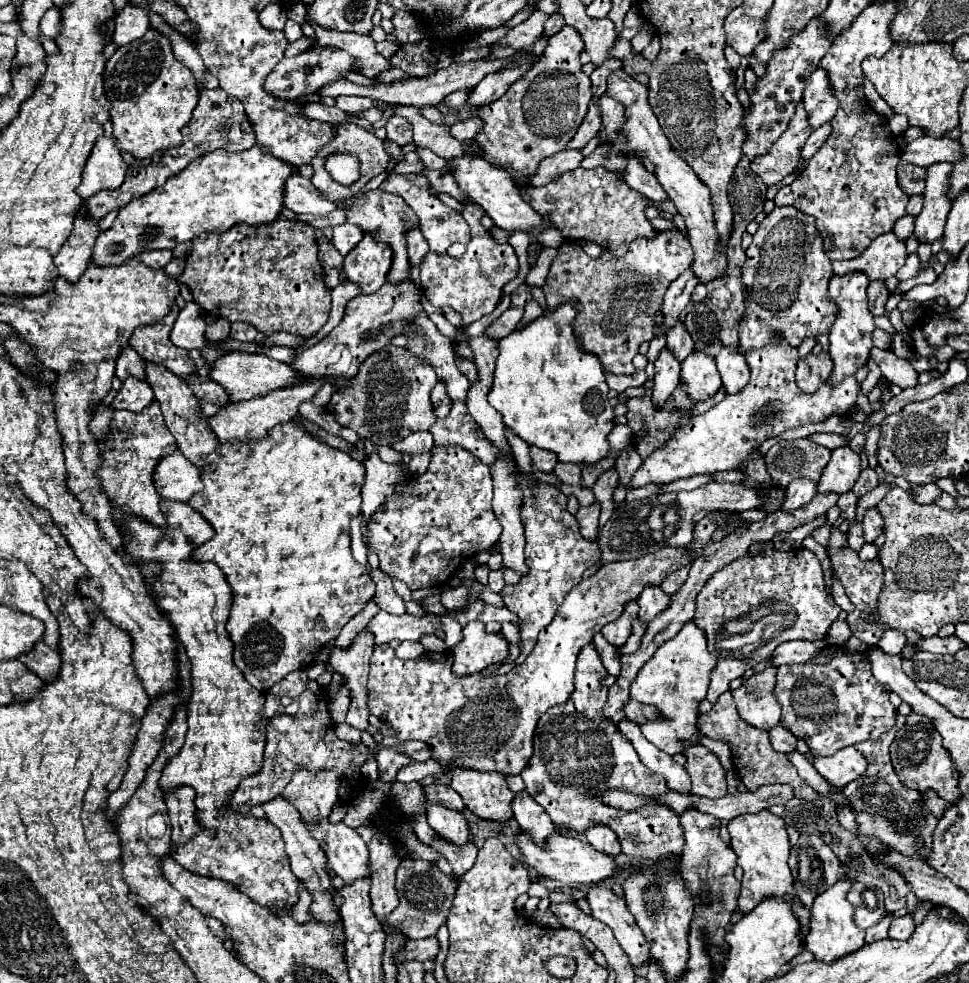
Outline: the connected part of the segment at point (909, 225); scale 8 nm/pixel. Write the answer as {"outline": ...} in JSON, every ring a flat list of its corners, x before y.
{"outline":[[906,214,906,216,902,216,896,224,894,224,894,232,896,232,896,236,900,238,900,240,906,240,912,232,914,232,914,216,910,216,910,214]]}

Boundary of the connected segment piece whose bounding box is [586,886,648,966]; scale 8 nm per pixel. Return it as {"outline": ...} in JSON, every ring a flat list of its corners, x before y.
{"outline":[[606,886,588,888,586,900,592,908,592,916,612,928,618,944,628,954,632,966,640,966,642,962,646,962,648,942,644,940,644,934,636,926,634,916,628,912,626,902]]}

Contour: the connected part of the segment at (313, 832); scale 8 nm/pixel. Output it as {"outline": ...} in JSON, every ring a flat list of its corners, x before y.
{"outline":[[328,818,308,822,306,828,310,836,318,840,322,850,326,852,328,866,344,882,352,882,370,874,368,848,354,828,346,826,344,822,332,824]]}

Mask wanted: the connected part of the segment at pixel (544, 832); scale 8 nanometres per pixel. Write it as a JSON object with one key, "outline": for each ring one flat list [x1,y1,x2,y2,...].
{"outline":[[526,790,514,794,512,812,520,828,526,830,540,844,544,844,544,840,554,832,554,824,550,816,540,804,536,804,536,800,532,800,532,796]]}

